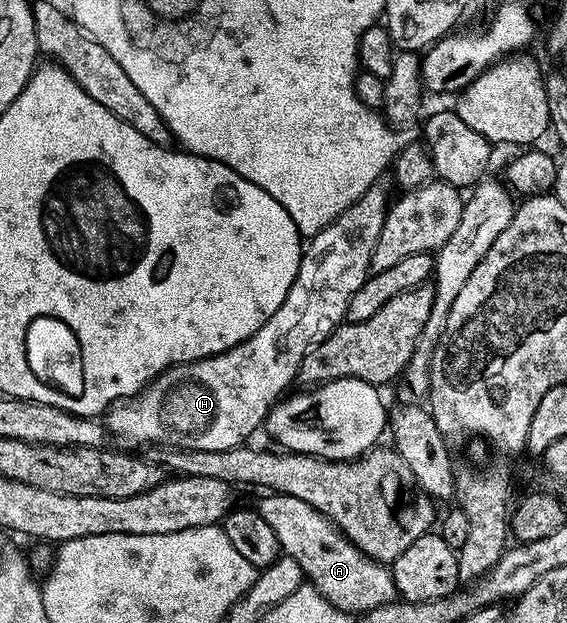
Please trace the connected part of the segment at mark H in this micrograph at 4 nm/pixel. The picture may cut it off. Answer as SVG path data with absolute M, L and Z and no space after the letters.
M377 183L371 185L359 199L350 207L346 207L346 211L342 211L342 215L338 215L338 219L334 219L334 223L330 223L330 227L326 227L322 231L318 231L303 246L300 255L300 266L298 267L298 275L294 279L294 283L290 287L290 291L286 295L286 299L282 303L282 307L278 307L278 311L274 311L274 315L270 315L270 319L266 319L266 323L262 327L258 327L258 331L254 331L254 335L250 335L242 343L238 343L232 349L227 349L224 353L219 353L213 357L206 359L198 359L197 361L187 361L185 365L172 365L164 373L159 373L153 381L141 391L135 393L133 397L126 401L121 401L112 406L106 414L106 424L108 432L113 438L121 437L124 441L133 441L136 445L144 445L143 447L167 447L169 449L193 449L194 451L226 451L227 449L238 449L245 444L244 441L252 432L259 430L264 424L268 413L272 409L275 402L278 402L293 388L292 380L295 382L300 375L302 367L302 359L306 359L306 355L314 347L318 347L318 343L322 343L322 339L326 339L340 324L344 321L346 315L346 307L350 303L350 299L354 295L354 291L358 291L358 287L362 287L362 283L370 275L372 268L372 256L374 255L374 243L378 243L378 235L382 235L382 223L386 223L386 215L390 208L390 196L383 189L383 184Z

